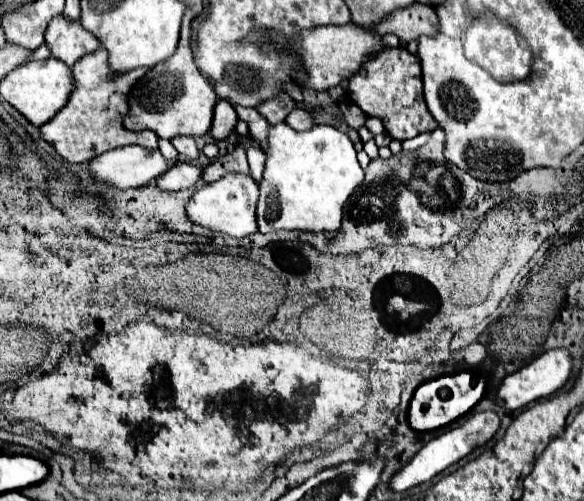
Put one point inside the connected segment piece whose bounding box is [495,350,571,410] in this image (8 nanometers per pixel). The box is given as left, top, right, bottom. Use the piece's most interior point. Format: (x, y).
(548, 372)

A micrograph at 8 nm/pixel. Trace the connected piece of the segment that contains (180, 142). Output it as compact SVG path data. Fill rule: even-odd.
M177 136L171 140L171 144L177 148L179 154L187 156L189 160L197 160L199 158L199 150L195 146L195 140L191 136Z

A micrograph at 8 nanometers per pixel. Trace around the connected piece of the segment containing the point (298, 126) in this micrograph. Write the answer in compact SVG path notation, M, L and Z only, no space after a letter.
M295 108L295 110L287 116L285 124L289 124L293 130L309 130L309 128L313 128L315 122L313 122L313 118L311 118L305 110Z

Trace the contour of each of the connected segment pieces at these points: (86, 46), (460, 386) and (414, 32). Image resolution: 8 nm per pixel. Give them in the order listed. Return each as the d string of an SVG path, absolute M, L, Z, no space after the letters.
M63 16L51 20L45 32L45 42L51 50L51 56L65 62L69 68L83 58L85 54L95 52L101 44L91 32L83 30L79 22L67 22Z
M457 372L457 374L429 380L415 390L407 412L407 422L415 432L431 432L431 430L443 428L453 420L461 418L463 414L467 414L483 396L485 386L487 382L479 372Z
M415 2L409 8L395 10L387 20L373 26L373 30L381 36L393 32L405 42L417 40L419 36L437 36L437 14L431 6Z

